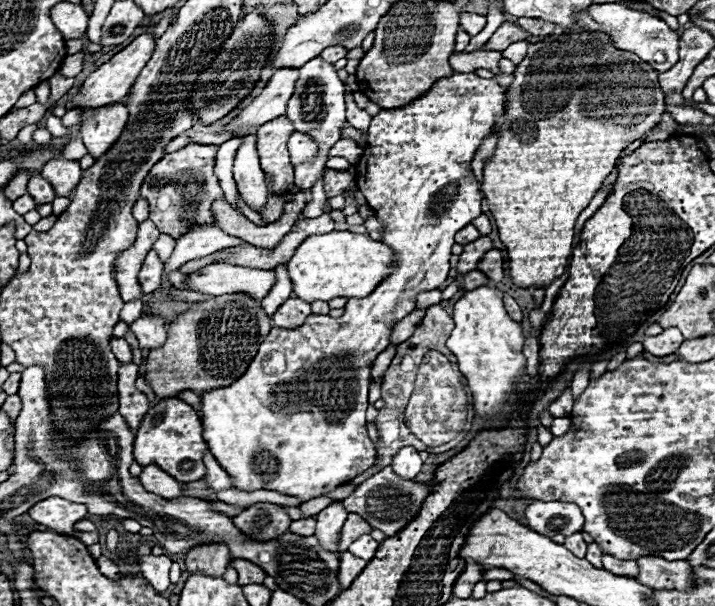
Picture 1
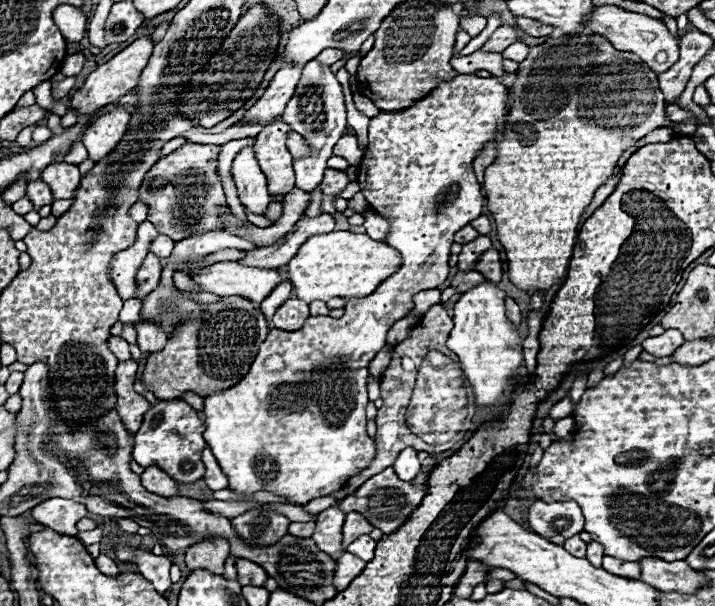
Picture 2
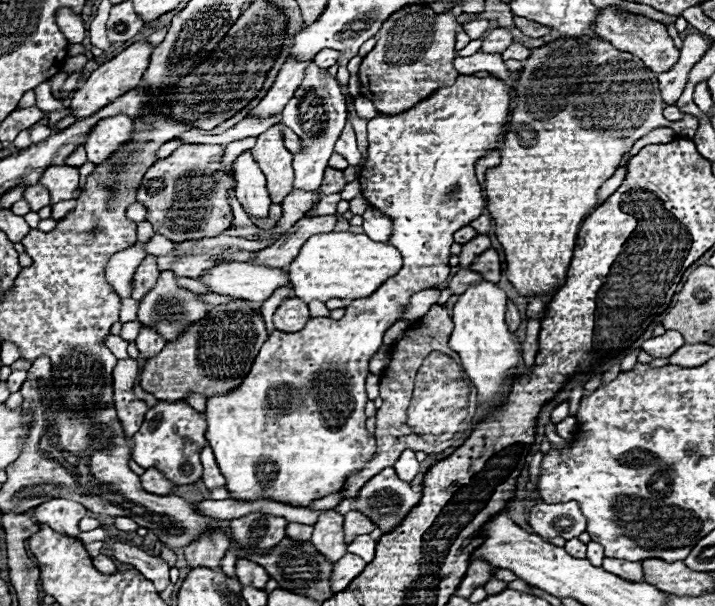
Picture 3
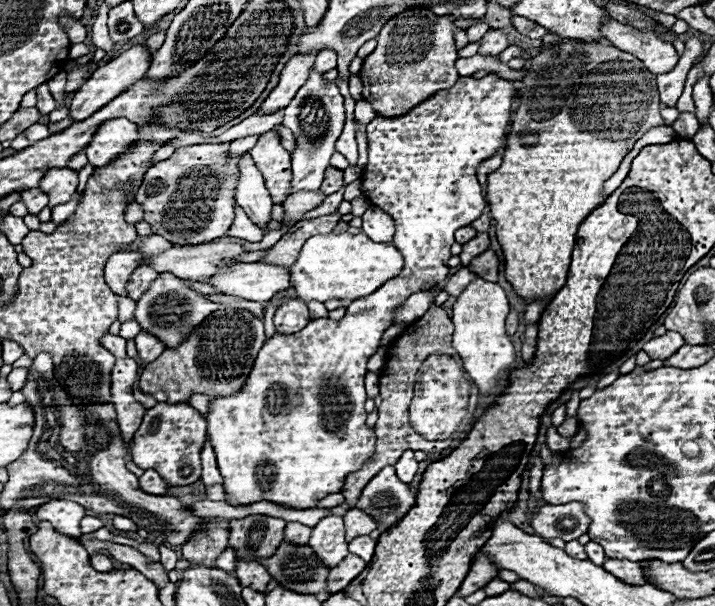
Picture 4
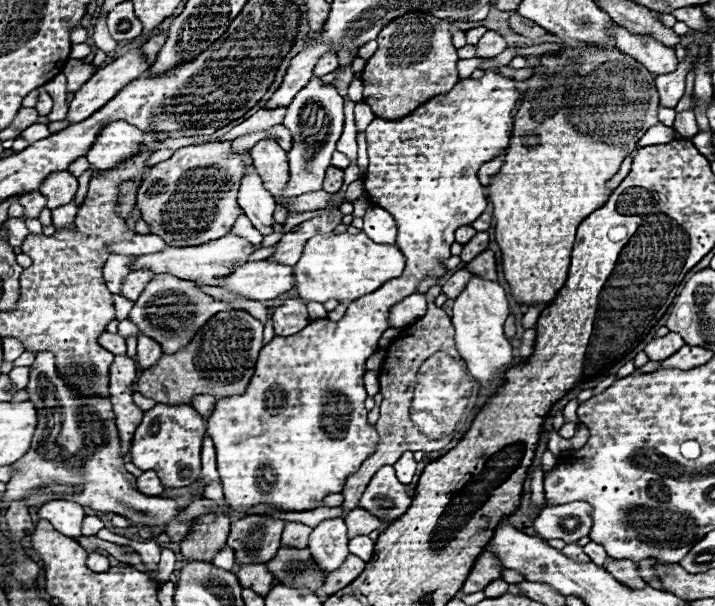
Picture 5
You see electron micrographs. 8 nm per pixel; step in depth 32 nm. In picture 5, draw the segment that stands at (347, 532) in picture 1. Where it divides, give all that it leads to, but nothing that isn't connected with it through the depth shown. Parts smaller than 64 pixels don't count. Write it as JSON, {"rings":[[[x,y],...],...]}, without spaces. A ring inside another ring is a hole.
{"rings":[[[354,508],[352,512],[348,512],[346,516],[346,526],[348,526],[348,538],[354,538],[354,536],[366,536],[374,530],[378,530],[384,522],[376,516],[372,516],[370,512],[366,512],[364,508]]]}

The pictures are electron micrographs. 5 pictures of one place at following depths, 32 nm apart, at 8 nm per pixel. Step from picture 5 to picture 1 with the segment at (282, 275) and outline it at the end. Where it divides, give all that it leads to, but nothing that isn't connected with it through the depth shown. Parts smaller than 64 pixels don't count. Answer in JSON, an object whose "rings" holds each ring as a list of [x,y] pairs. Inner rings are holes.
{"rings":[[[210,264],[194,274],[188,274],[188,286],[196,292],[222,296],[222,294],[248,294],[262,300],[276,284],[274,270],[258,270],[236,264]]]}

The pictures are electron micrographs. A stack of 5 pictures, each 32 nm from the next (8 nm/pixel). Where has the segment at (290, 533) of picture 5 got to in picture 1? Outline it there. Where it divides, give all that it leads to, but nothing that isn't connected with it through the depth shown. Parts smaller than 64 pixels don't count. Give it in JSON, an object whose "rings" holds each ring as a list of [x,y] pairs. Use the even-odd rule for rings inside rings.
{"rings":[[[314,518],[296,520],[296,522],[290,524],[290,532],[298,534],[298,536],[312,536],[314,534],[314,526],[316,526],[316,520]]]}

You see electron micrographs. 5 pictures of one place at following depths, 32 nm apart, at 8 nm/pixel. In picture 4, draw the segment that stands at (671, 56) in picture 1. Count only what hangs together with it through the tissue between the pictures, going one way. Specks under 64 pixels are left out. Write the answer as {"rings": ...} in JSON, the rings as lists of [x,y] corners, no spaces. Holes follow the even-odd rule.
{"rings":[[[608,18],[604,22],[602,34],[606,38],[610,36],[608,40],[618,50],[636,56],[654,74],[666,74],[678,64],[678,54],[674,46],[658,38],[658,34],[652,30],[638,32],[626,24],[618,24],[616,20]]]}

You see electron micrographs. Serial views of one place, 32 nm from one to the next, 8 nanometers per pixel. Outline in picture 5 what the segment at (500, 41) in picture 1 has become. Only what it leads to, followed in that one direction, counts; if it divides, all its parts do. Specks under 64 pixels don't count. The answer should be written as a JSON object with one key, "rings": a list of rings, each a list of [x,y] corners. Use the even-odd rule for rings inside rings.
{"rings":[[[490,30],[476,44],[476,56],[478,58],[494,58],[504,50],[506,50],[504,38],[500,34],[496,34],[496,32],[490,32]]]}

